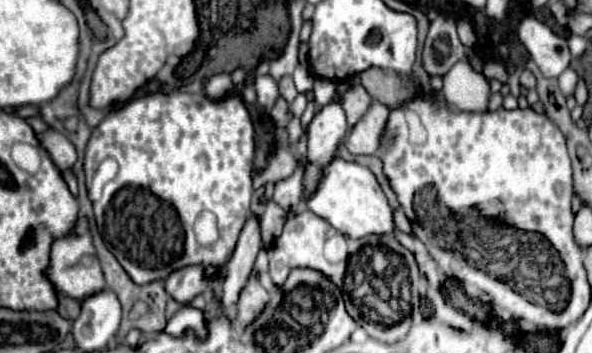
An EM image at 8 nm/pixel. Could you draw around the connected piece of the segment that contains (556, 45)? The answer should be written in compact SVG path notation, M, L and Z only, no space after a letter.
M525 17L519 23L517 37L541 69L543 77L559 77L569 67L571 53L567 41L535 17Z

